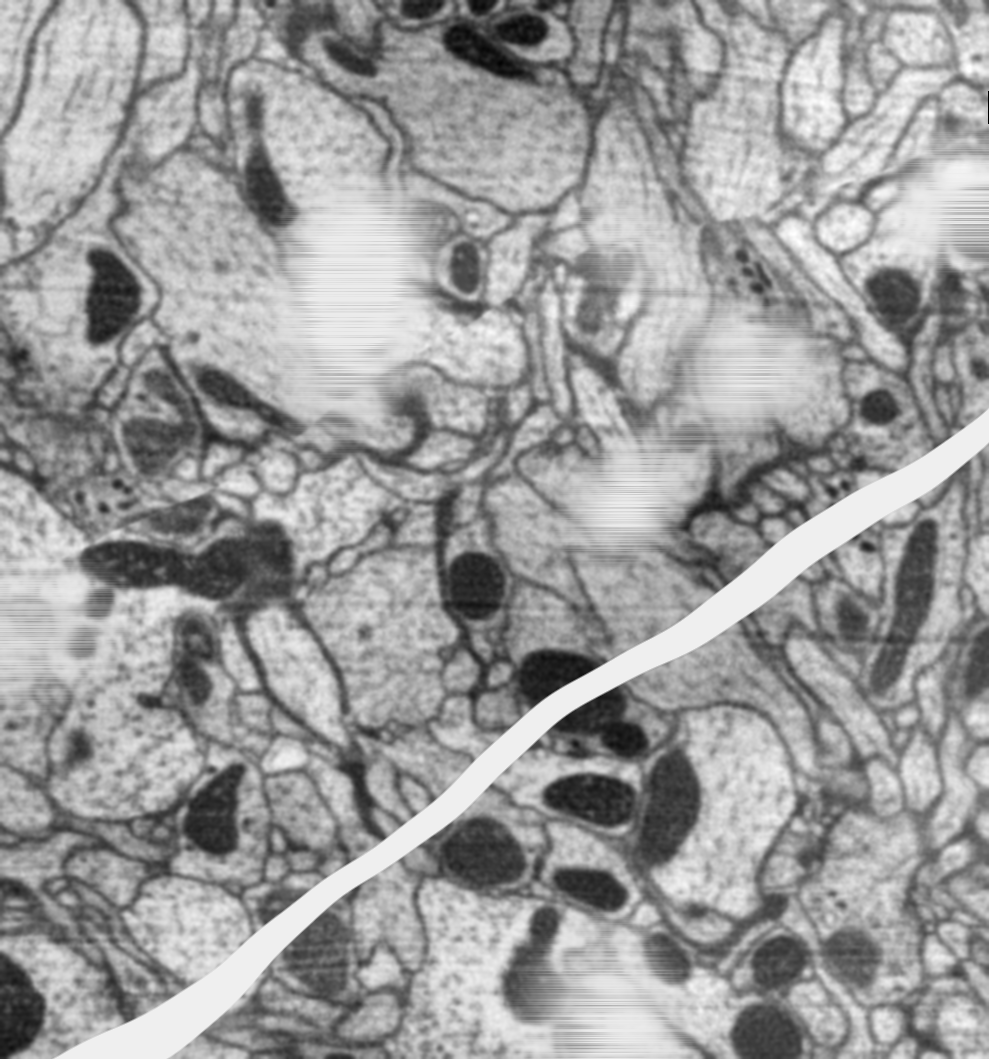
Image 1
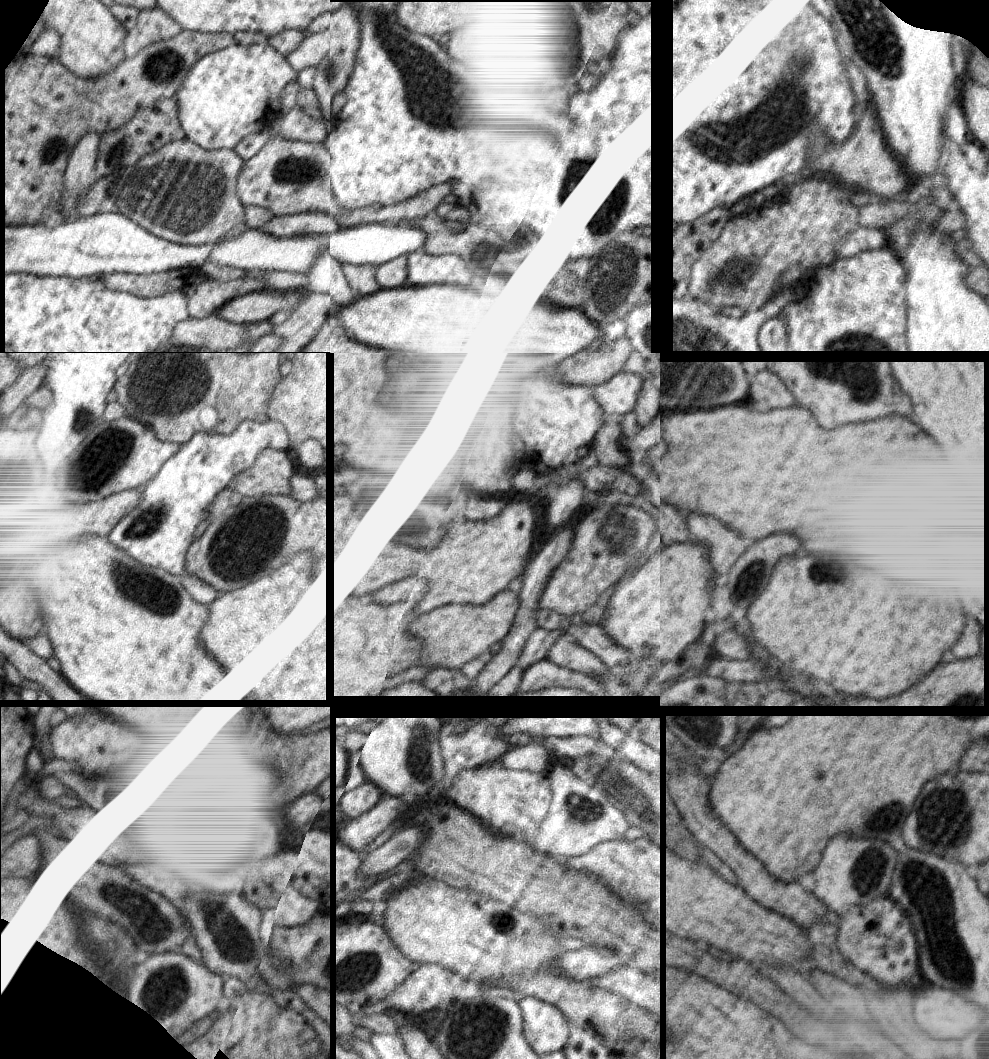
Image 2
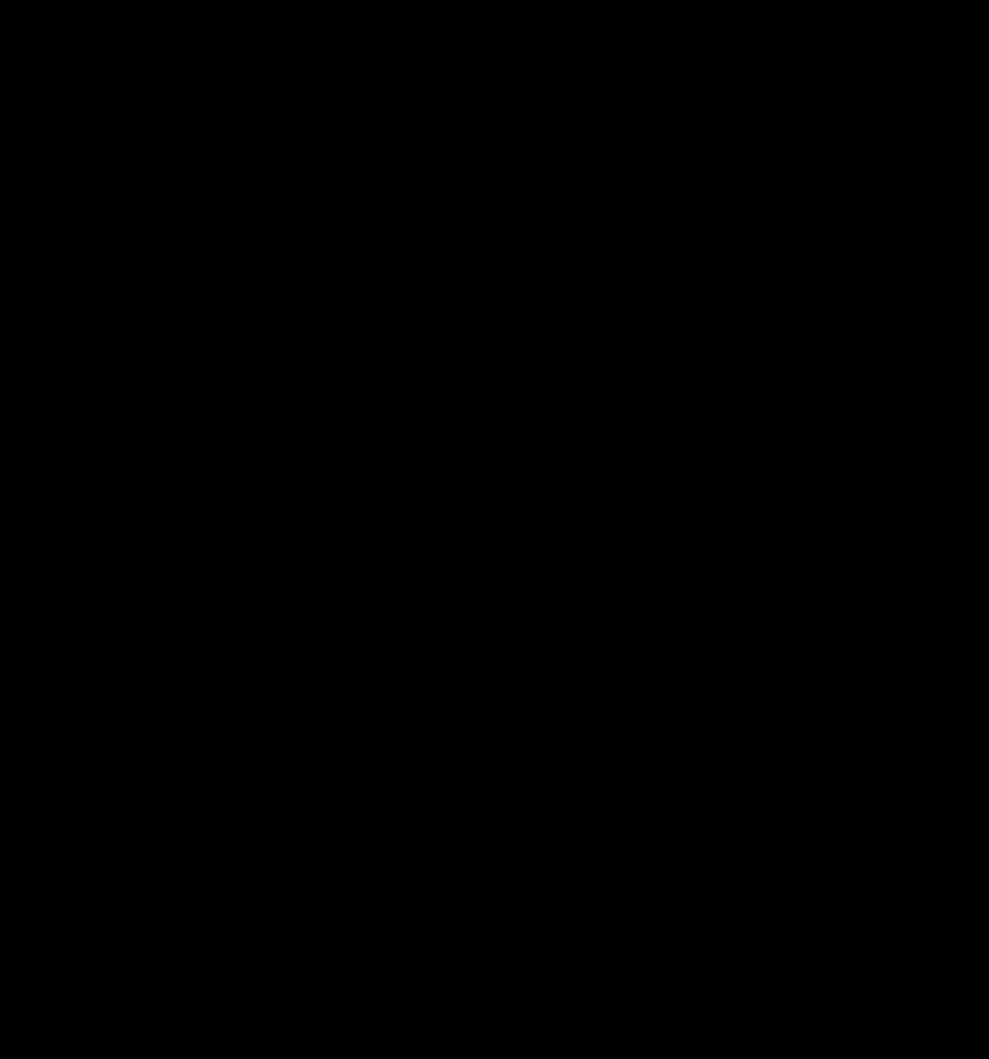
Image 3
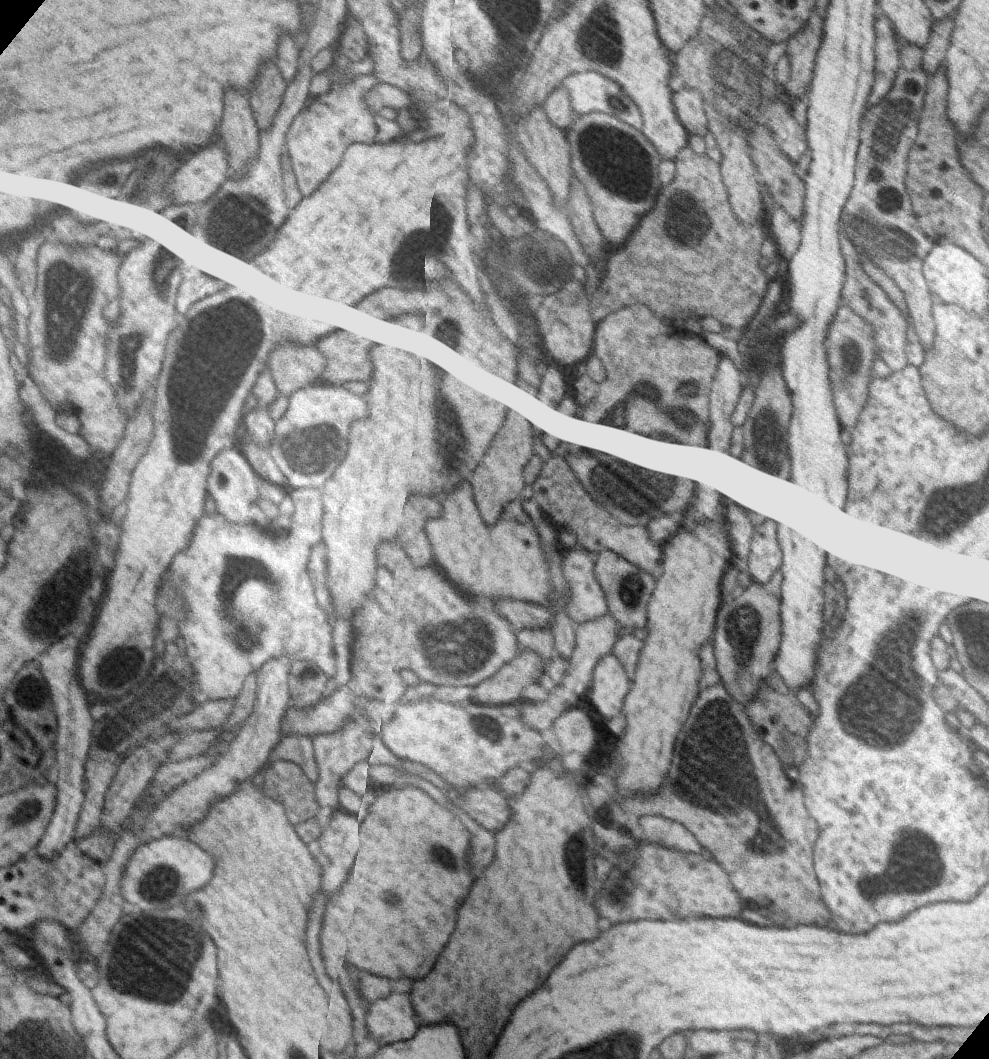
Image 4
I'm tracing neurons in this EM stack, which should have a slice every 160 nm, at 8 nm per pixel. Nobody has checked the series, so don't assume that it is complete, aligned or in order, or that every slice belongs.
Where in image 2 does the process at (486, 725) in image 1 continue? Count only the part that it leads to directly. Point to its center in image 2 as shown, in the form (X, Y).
(271, 472)

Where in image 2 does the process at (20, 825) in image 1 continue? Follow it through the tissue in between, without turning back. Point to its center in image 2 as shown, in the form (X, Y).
(443, 9)

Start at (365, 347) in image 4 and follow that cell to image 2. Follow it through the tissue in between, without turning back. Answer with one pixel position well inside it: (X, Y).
(301, 762)

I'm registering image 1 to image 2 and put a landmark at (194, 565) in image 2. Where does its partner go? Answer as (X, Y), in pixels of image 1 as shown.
(627, 734)

